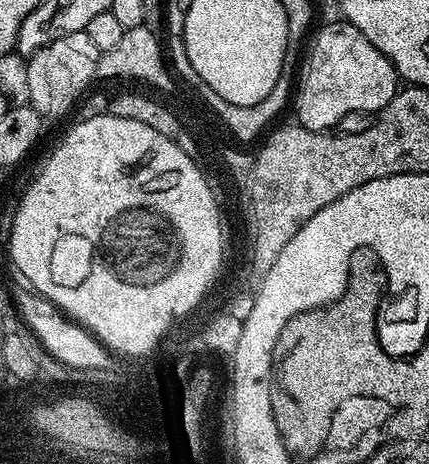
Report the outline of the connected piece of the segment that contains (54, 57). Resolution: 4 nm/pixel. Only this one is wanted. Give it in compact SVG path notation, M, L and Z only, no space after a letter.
M85 30L76 31L75 33L67 33L63 37L59 37L55 41L51 41L51 45L47 45L38 51L36 55L28 60L29 63L25 67L25 87L29 90L28 102L40 113L46 120L57 119L60 115L65 115L69 111L69 106L73 102L80 100L86 94L88 85L92 79L98 78L97 63L101 60L102 52L95 49L91 37L87 37Z

